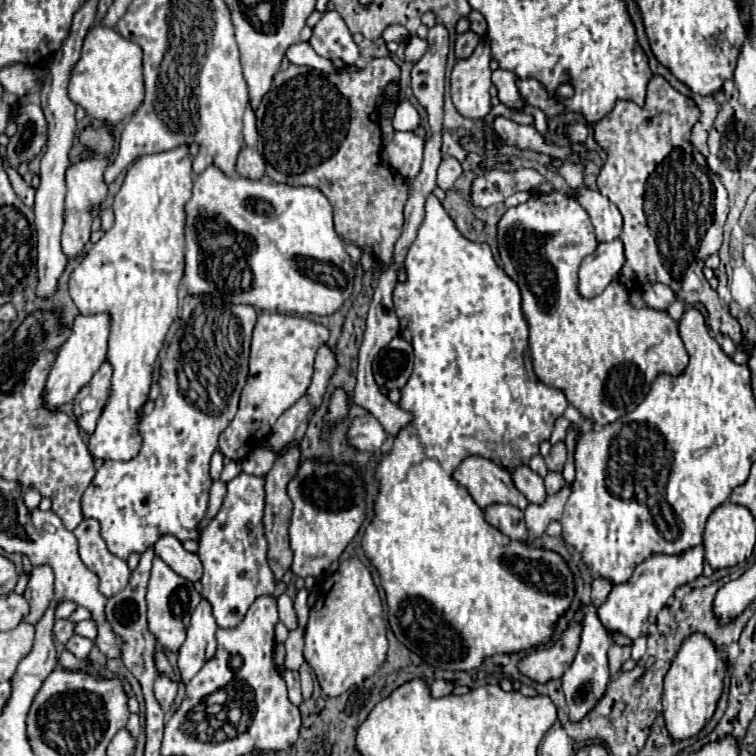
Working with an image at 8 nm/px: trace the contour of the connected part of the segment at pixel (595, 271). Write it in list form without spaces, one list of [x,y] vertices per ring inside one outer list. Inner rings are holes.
[[[616,238],[614,242],[602,242],[598,248],[582,260],[578,272],[578,292],[582,298],[594,298],[604,292],[610,280],[620,272],[624,264],[622,242]]]

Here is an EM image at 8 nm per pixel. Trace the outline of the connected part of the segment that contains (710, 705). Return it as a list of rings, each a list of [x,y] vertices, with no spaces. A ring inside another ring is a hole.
[[[694,632],[682,642],[664,678],[664,694],[662,694],[664,708],[662,714],[672,738],[684,740],[698,734],[704,728],[704,724],[712,718],[716,704],[720,700],[724,688],[724,674],[726,674],[726,658],[706,634]]]

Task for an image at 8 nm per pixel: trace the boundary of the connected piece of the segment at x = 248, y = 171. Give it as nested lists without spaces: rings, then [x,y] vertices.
[[[244,146],[238,156],[236,172],[238,172],[238,176],[248,178],[248,180],[260,180],[266,174],[266,162],[254,148]]]

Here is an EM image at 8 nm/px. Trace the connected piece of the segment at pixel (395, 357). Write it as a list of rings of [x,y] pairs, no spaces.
[[[398,336],[374,358],[374,380],[378,386],[386,386],[388,390],[402,388],[412,374],[412,364],[412,344]]]

